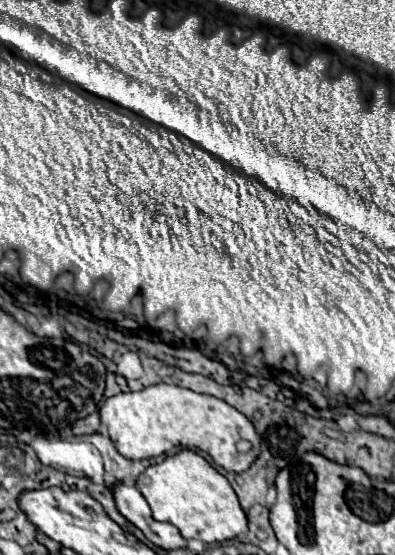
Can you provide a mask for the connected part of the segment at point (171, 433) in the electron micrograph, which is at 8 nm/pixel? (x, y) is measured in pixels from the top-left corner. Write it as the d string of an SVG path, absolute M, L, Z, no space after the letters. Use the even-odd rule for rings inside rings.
M158 383L136 393L110 397L100 407L100 419L108 427L110 439L120 455L128 459L150 459L174 447L196 447L208 453L222 469L242 473L248 471L260 455L260 435L246 415L218 397L194 393L178 385ZM242 441L250 443L248 451L238 449Z

